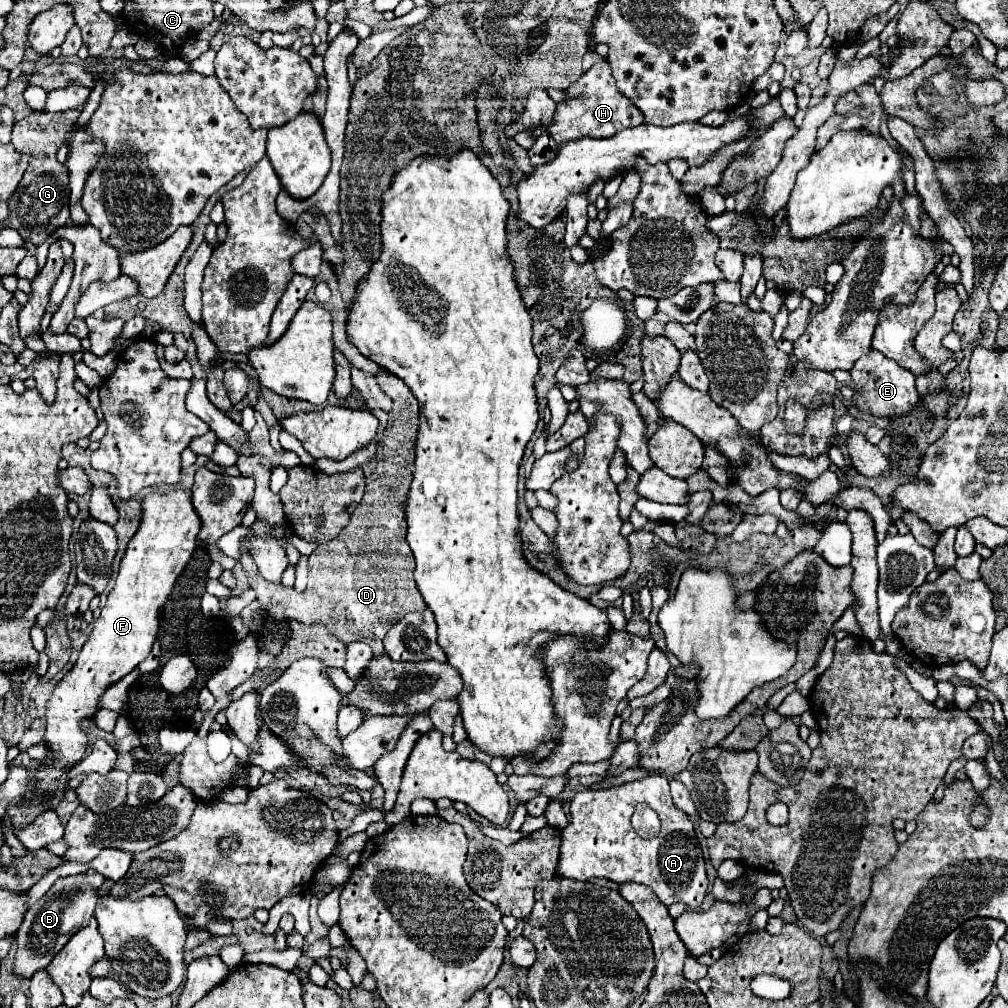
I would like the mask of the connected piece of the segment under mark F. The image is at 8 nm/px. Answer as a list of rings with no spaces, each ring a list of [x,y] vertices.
[[[174,487],[166,489],[164,493],[154,491],[148,493],[140,505],[140,527],[128,541],[114,589],[110,591],[88,641],[80,649],[78,661],[74,663],[72,671],[68,671],[66,677],[58,683],[48,701],[48,727],[44,741],[50,747],[50,763],[42,765],[34,775],[38,779],[40,791],[54,791],[62,771],[84,757],[88,737],[80,731],[80,719],[94,717],[94,711],[98,709],[98,697],[104,693],[104,689],[128,675],[150,655],[158,633],[158,611],[166,603],[176,577],[182,573],[194,553],[202,521],[194,511],[190,491]]]

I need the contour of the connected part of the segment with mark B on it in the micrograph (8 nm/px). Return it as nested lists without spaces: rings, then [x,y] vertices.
[[[88,869],[86,873],[74,875],[74,877],[60,877],[50,887],[50,891],[40,897],[26,913],[26,919],[22,927],[16,933],[18,939],[18,951],[14,959],[14,973],[18,977],[32,977],[38,969],[44,969],[52,957],[68,943],[68,939],[94,915],[94,907],[98,903],[98,889],[104,883],[104,877]]]

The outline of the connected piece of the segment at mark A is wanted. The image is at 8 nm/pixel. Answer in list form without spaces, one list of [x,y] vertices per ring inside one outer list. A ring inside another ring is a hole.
[[[662,775],[644,777],[612,789],[576,793],[570,801],[570,823],[562,831],[556,873],[578,881],[606,877],[616,883],[644,883],[666,907],[682,901],[696,909],[708,889],[704,857],[694,825],[676,809],[668,779]]]

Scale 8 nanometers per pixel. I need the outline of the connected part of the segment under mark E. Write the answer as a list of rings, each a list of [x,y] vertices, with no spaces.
[[[872,349],[870,353],[866,353],[862,359],[858,359],[858,363],[850,373],[852,373],[854,389],[858,391],[858,399],[860,399],[856,405],[874,417],[888,417],[888,415],[900,417],[912,411],[918,403],[914,375],[904,367],[900,367],[898,363],[886,359],[880,351]]]

